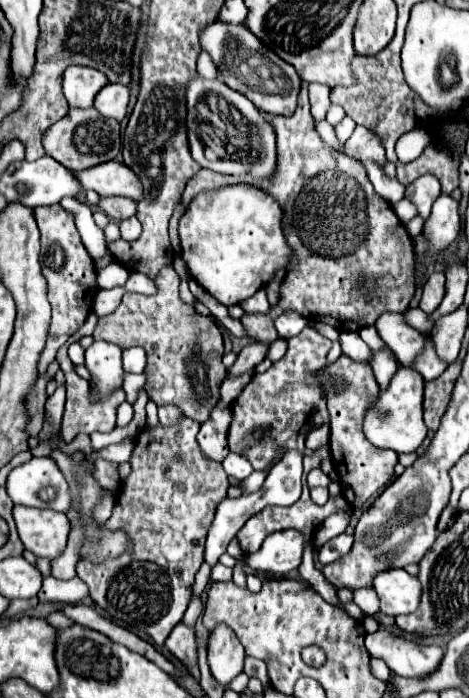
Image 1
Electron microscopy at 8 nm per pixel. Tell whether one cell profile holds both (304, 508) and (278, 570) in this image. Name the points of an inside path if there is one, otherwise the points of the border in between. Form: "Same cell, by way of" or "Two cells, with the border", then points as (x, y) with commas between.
Two cells, with the border (245, 555), (258, 552), (264, 540), (270, 534), (282, 530), (293, 528), (307, 535), (308, 538), (313, 538)

